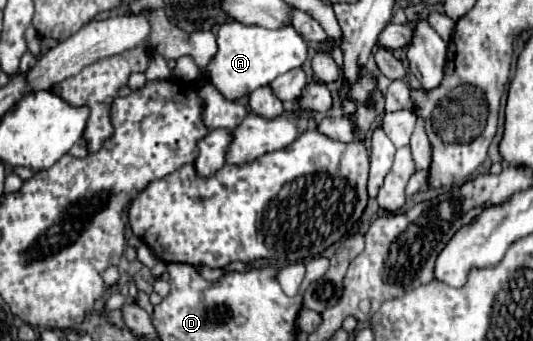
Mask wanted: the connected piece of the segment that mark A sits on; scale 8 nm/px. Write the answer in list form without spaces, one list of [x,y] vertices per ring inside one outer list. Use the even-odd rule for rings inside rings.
[[[227,21],[217,31],[217,47],[219,51],[215,53],[215,59],[211,59],[211,67],[207,67],[207,77],[221,95],[235,101],[269,85],[275,77],[301,67],[307,59],[307,43],[297,35],[293,25],[283,29],[265,29]]]

